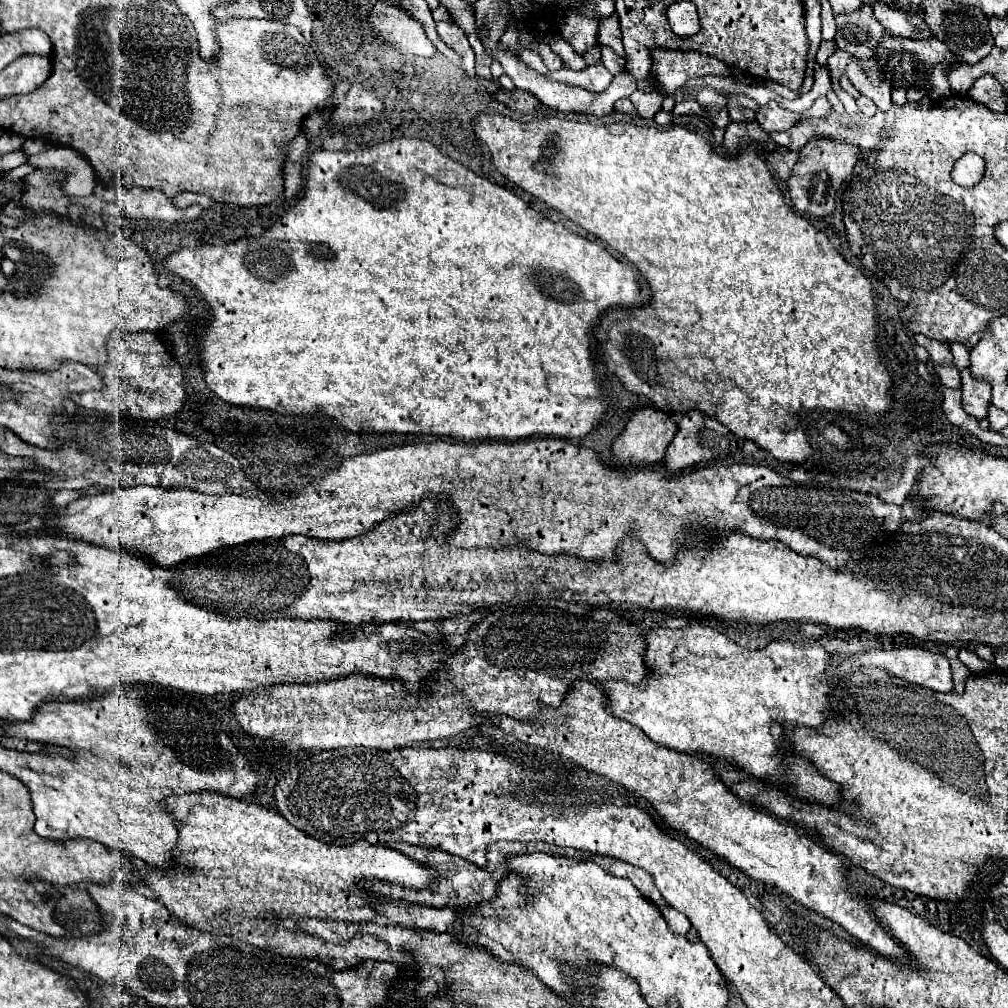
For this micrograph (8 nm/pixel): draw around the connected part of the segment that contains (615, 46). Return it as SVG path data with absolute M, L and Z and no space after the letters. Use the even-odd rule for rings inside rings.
M614 12L610 18L600 20L600 32L598 32L598 44L612 48L616 54L624 56L622 50L622 38L620 38L620 24L618 24L618 14Z

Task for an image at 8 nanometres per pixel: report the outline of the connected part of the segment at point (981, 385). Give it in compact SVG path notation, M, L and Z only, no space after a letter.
M960 372L962 376L962 408L966 414L982 420L988 416L988 404L990 404L990 386L984 380L974 380L968 372Z

